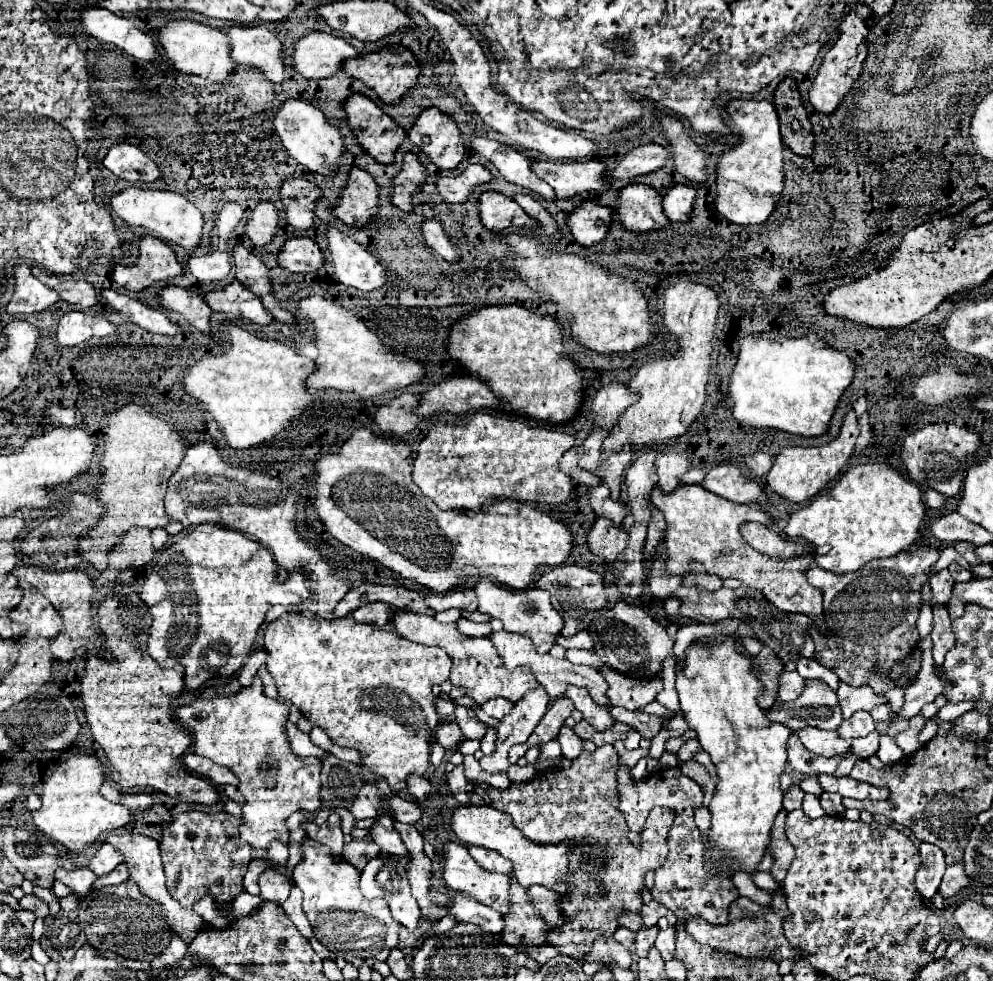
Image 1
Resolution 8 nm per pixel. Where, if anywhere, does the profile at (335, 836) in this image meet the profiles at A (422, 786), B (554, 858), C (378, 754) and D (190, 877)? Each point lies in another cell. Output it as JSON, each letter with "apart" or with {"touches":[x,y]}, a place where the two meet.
{"A":"apart","B":"apart","C":"apart","D":"apart"}

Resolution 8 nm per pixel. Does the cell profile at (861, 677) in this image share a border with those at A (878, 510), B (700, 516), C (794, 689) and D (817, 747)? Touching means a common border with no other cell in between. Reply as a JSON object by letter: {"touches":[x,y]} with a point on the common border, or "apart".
{"A":{"touches":[865,563]},"B":{"touches":[812,584]},"C":"apart","D":"apart"}

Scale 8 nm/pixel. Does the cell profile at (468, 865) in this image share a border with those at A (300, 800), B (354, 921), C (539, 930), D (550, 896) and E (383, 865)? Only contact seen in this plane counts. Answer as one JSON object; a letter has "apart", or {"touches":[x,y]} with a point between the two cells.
{"A":"apart","B":"apart","C":{"touches":[508,896]},"D":"apart","E":"apart"}

